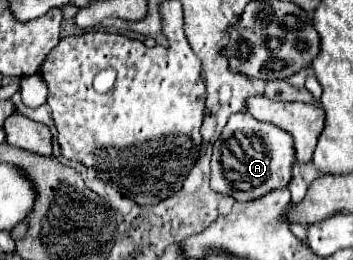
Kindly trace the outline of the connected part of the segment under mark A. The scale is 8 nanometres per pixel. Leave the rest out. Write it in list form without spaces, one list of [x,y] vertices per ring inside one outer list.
[[[237,112],[229,118],[219,140],[213,144],[211,156],[211,188],[215,192],[233,196],[235,200],[253,200],[269,190],[283,188],[291,180],[291,166],[295,162],[293,138],[271,122],[259,122],[247,112]]]

